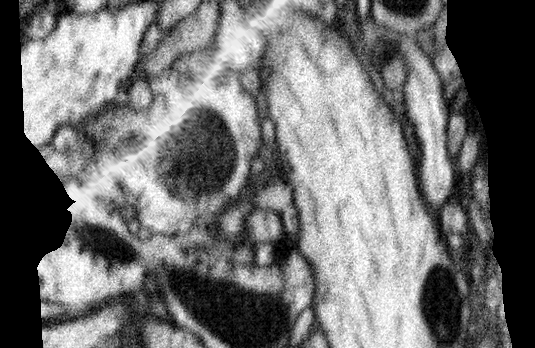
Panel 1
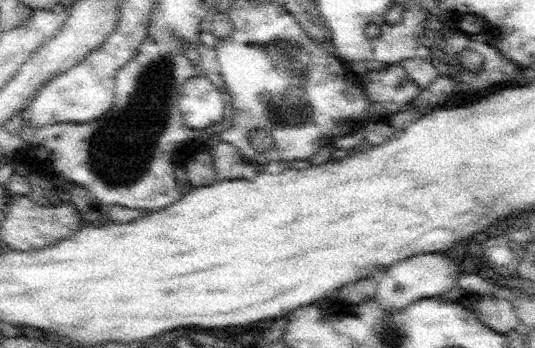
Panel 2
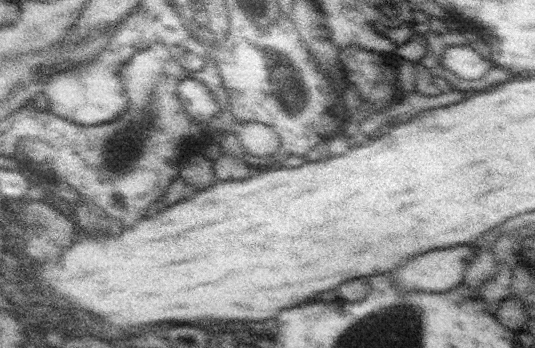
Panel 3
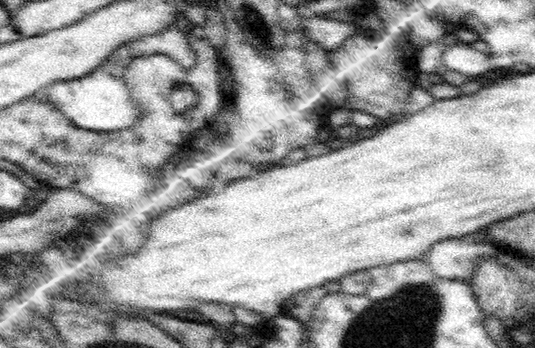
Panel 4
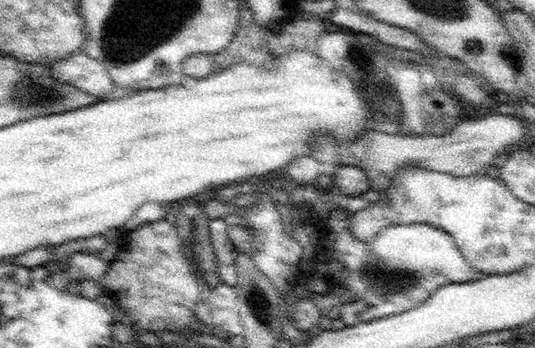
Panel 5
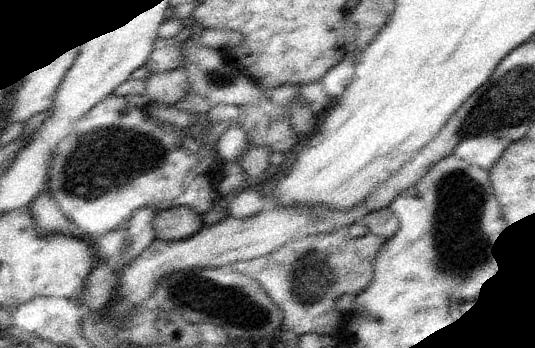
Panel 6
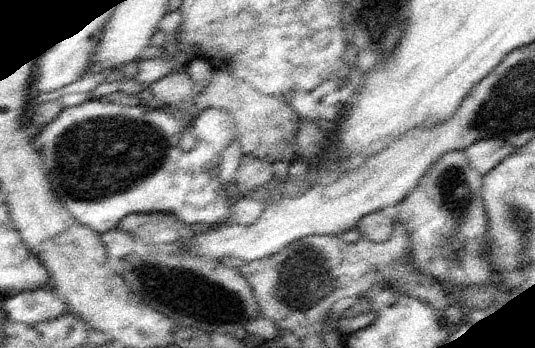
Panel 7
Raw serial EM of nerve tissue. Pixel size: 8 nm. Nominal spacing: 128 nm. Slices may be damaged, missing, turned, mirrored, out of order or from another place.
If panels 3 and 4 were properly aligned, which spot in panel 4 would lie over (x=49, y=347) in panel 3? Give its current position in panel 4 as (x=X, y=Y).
(x=53, y=344)

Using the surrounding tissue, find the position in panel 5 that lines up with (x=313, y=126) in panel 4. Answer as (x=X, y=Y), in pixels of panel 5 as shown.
(x=222, y=216)

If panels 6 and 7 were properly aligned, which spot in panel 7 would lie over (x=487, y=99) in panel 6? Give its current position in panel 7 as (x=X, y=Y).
(x=489, y=106)

